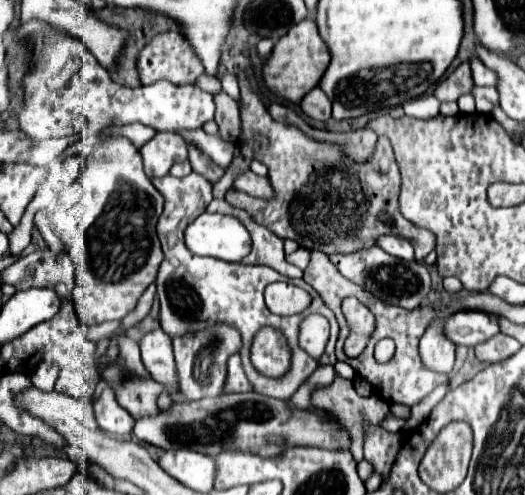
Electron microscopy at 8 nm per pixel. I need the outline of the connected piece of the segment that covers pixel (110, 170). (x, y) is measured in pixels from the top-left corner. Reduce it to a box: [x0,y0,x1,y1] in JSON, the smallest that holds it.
[52,137,164,327]

